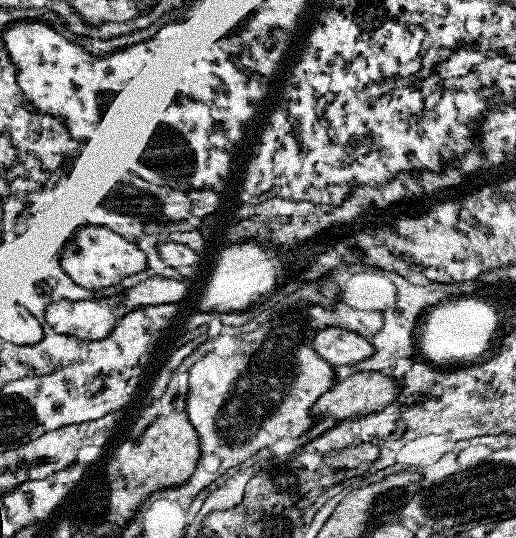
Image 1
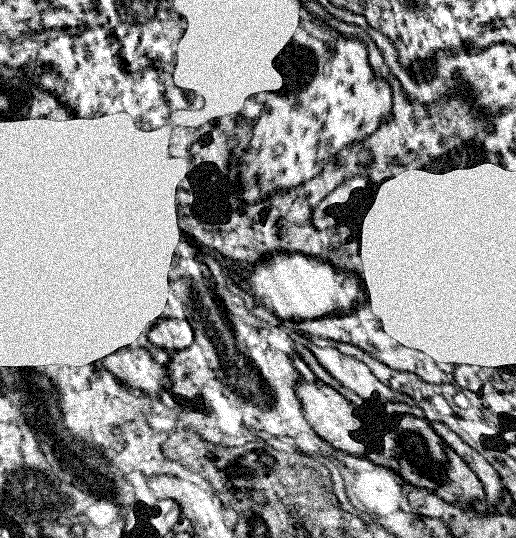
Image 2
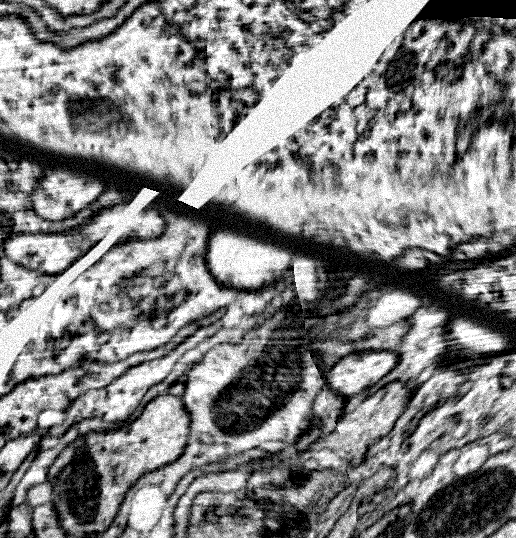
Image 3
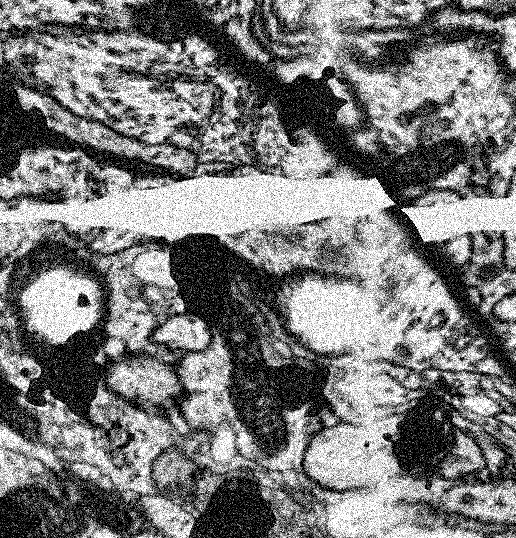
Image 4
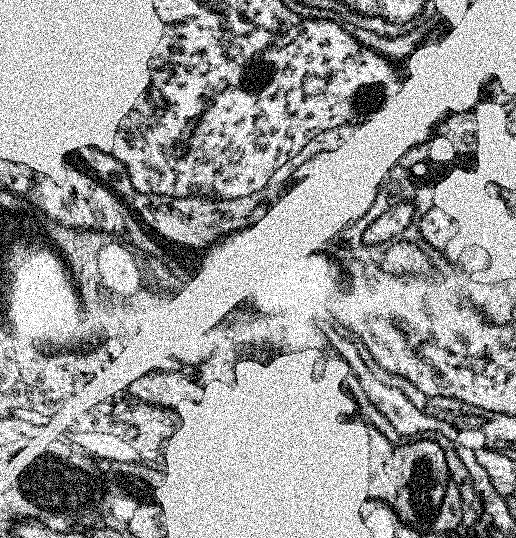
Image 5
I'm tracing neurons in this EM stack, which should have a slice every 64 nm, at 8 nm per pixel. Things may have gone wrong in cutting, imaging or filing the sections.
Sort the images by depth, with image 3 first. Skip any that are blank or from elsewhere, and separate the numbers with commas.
3, 1, 5, 4, 2

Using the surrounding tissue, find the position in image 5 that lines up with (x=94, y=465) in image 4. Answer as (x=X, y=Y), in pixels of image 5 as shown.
(x=108, y=439)

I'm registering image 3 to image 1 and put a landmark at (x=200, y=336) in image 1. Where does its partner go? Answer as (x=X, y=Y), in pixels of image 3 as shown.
(x=216, y=318)

